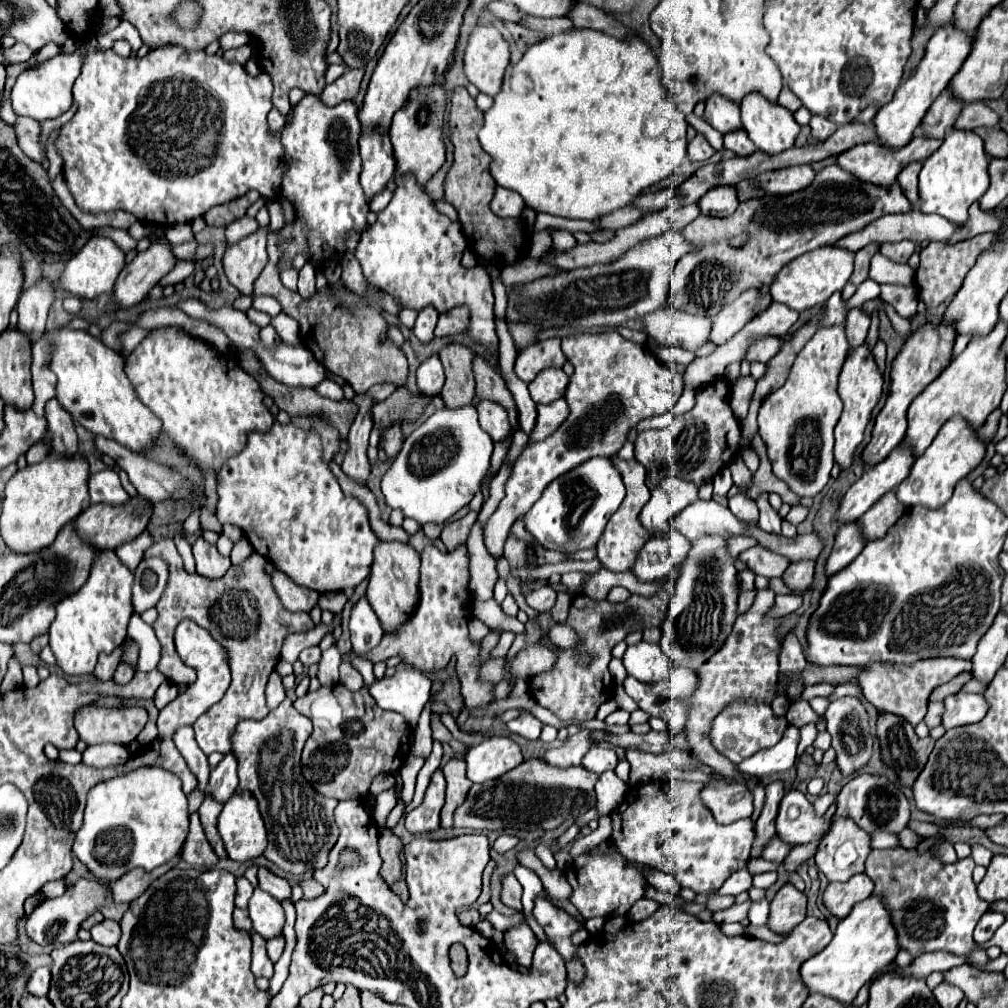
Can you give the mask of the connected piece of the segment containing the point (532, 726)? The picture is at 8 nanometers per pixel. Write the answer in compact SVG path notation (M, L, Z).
M519 709L519 715L513 721L509 721L509 731L535 741L541 735L541 721L527 709Z

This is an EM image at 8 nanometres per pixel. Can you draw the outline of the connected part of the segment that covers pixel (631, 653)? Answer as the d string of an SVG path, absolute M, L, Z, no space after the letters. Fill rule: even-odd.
M641 641L637 645L631 645L625 655L623 663L631 677L639 679L641 683L657 683L661 681L661 669L665 663L665 655L657 643Z

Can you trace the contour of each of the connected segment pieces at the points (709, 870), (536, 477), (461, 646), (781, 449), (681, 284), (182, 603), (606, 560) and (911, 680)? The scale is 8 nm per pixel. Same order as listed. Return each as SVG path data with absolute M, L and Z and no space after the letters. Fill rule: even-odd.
M667 779L631 787L621 807L611 813L611 823L613 823L611 839L627 859L661 869L673 875L681 887L689 887L695 893L705 893L705 891L719 889L733 871L745 867L755 835L753 835L751 817L739 819L729 825L717 823L713 813L701 803L699 789L701 789L701 783L667 781Z
M617 331L567 335L561 339L561 345L567 361L575 367L565 391L569 417L553 435L545 441L529 443L523 449L521 459L517 457L505 485L505 499L485 525L485 545L495 557L503 553L513 521L533 507L553 479L591 457L613 457L627 441L627 433L635 427L635 421L671 412L683 391L681 375L661 363L649 349L645 349L645 345L633 343Z
M433 543L427 545L421 553L423 557L423 565L421 565L421 583L419 583L419 601L415 611L407 617L405 623L399 625L397 631L385 633L381 643L377 647L373 647L371 651L357 655L351 651L351 655L355 657L363 657L371 663L375 661L385 661L393 655L399 655L403 659L403 663L419 669L419 671L428 673L436 672L446 667L452 657L457 659L457 675L459 675L459 683L461 683L461 693L465 697L465 705L467 707L477 707L477 705L487 705L493 699L493 685L487 685L481 681L479 677L479 663L477 663L477 653L479 653L479 643L471 643L469 639L469 631L467 631L467 623L473 619L471 613L471 605L473 605L473 593L469 589L469 553L467 553L467 545L457 545L453 551L441 551L439 547L435 547Z
M843 325L819 329L799 351L783 387L769 393L759 409L759 435L767 445L773 473L799 497L815 497L829 481L833 467L833 427L843 401L837 393L841 363L849 353Z
M829 165L823 167L813 183L801 191L789 193L789 195L763 195L763 197L751 197L747 201L743 201L737 211L729 217L711 217L711 215L701 215L697 217L693 223L689 223L681 235L685 237L685 241L697 245L697 249L693 249L691 253L683 255L673 271L673 281L671 281L671 293L669 293L669 303L675 309L681 311L693 311L705 317L713 317L721 311L721 307L725 303L731 303L733 299L737 299L737 295L741 295L743 291L747 291L749 287L763 287L763 285L771 285L773 277L781 271L781 267L785 267L785 263L789 263L791 259L795 259L797 255L805 253L805 251L813 251L825 243L835 243L839 239L843 239L849 233L861 231L865 229L871 221L879 219L881 215L887 213L907 213L911 211L911 203L909 199L903 195L899 183L893 183L891 187L875 187L871 183L863 183L859 179L855 179L851 173L843 171L837 165ZM737 235L745 235L747 241L741 247L733 247L729 245L729 241Z
M163 539L151 545L151 549L145 551L145 557L161 557L169 565L169 583L165 587L163 597L157 603L159 619L153 623L153 629L157 633L157 639L163 647L159 669L163 675L173 681L175 685L190 685L196 679L196 671L183 663L177 655L173 633L175 627L183 619L193 619L199 625L203 625L219 643L223 643L233 661L233 681L229 685L229 691L225 697L209 707L207 713L201 715L193 723L195 729L195 741L203 749L203 753L229 753L231 751L231 737L239 721L243 719L263 719L269 709L265 705L265 685L269 679L269 673L279 663L279 651L281 643L289 633L297 631L309 631L315 627L309 613L291 613L287 611L281 601L277 599L277 593L273 593L271 577L265 571L265 557L259 553L253 553L247 561L241 565L231 565L227 573L221 579L207 579L203 575L189 575L183 567L183 561L177 553L177 547L173 539Z
M613 457L613 463L623 473L621 477L623 477L623 483L627 487L627 495L625 495L621 507L617 509L617 513L613 515L613 519L609 519L601 539L597 543L597 557L601 559L603 567L607 567L611 571L627 571L627 569L633 567L637 551L651 537L651 535L645 535L645 531L641 531L641 523L639 523L639 513L641 513L643 505L651 499L651 491L645 485L645 467L641 467L641 463L637 459L623 461L619 457Z
M939 657L925 659L925 661L921 659L913 665L873 663L873 665L867 665L867 667L869 669L865 671L865 675L859 675L859 685L863 687L865 699L871 705L875 705L879 711L899 715L899 717L907 719L913 727L917 727L917 723L925 717L927 701L929 701L931 691L935 687L939 687L941 683L953 679L961 671L971 671L971 661L955 657Z

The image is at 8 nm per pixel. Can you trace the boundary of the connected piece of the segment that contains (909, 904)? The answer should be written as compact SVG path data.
M897 847L895 851L871 851L865 865L873 865L869 867L869 873L875 881L877 895L883 897L883 905L893 919L899 945L907 949L913 957L919 957L921 953L927 953L927 951L949 951L953 955L967 957L969 963L987 965L991 961L987 957L987 949L979 949L979 945L973 939L973 929L979 917L989 909L989 903L983 901L977 893L977 887L973 881L975 863L971 857L959 859L955 863L941 863L941 861L929 859L929 855L917 855L915 849Z

